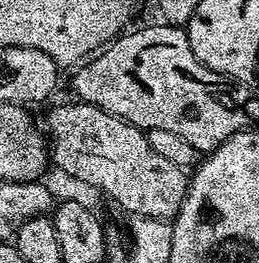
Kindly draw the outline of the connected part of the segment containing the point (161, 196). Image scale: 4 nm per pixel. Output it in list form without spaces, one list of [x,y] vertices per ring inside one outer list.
[[[72,102],[55,108],[49,115],[47,135],[51,140],[52,162],[58,163],[71,178],[98,187],[123,210],[130,211],[130,216],[172,220],[189,192],[190,176],[186,168],[155,153],[141,128],[99,109],[94,103]]]

